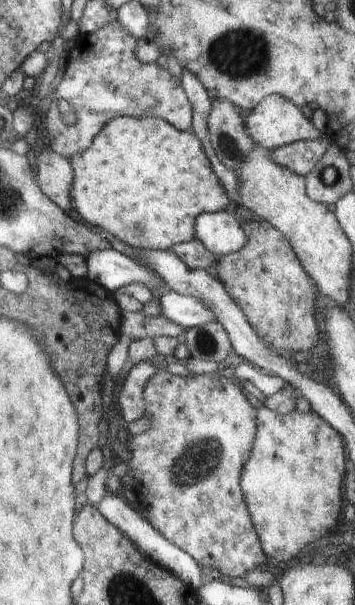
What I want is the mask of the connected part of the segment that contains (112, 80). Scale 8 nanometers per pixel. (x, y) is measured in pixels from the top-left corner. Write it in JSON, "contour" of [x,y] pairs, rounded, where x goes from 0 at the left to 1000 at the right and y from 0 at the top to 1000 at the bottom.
{"contour":[[[321,33],[285,48],[228,60],[208,81],[186,88],[183,117],[172,136],[161,139],[158,159],[161,164],[175,162],[203,175],[217,192],[214,205],[208,208],[180,205],[158,164],[144,169],[127,195],[135,218],[130,236],[183,263],[242,248],[293,203],[321,193],[442,195],[479,202],[501,215],[538,217],[544,182],[521,149],[513,145],[510,132],[485,126],[473,114],[451,112],[439,104],[392,102],[377,89],[383,76],[383,66]]]}

